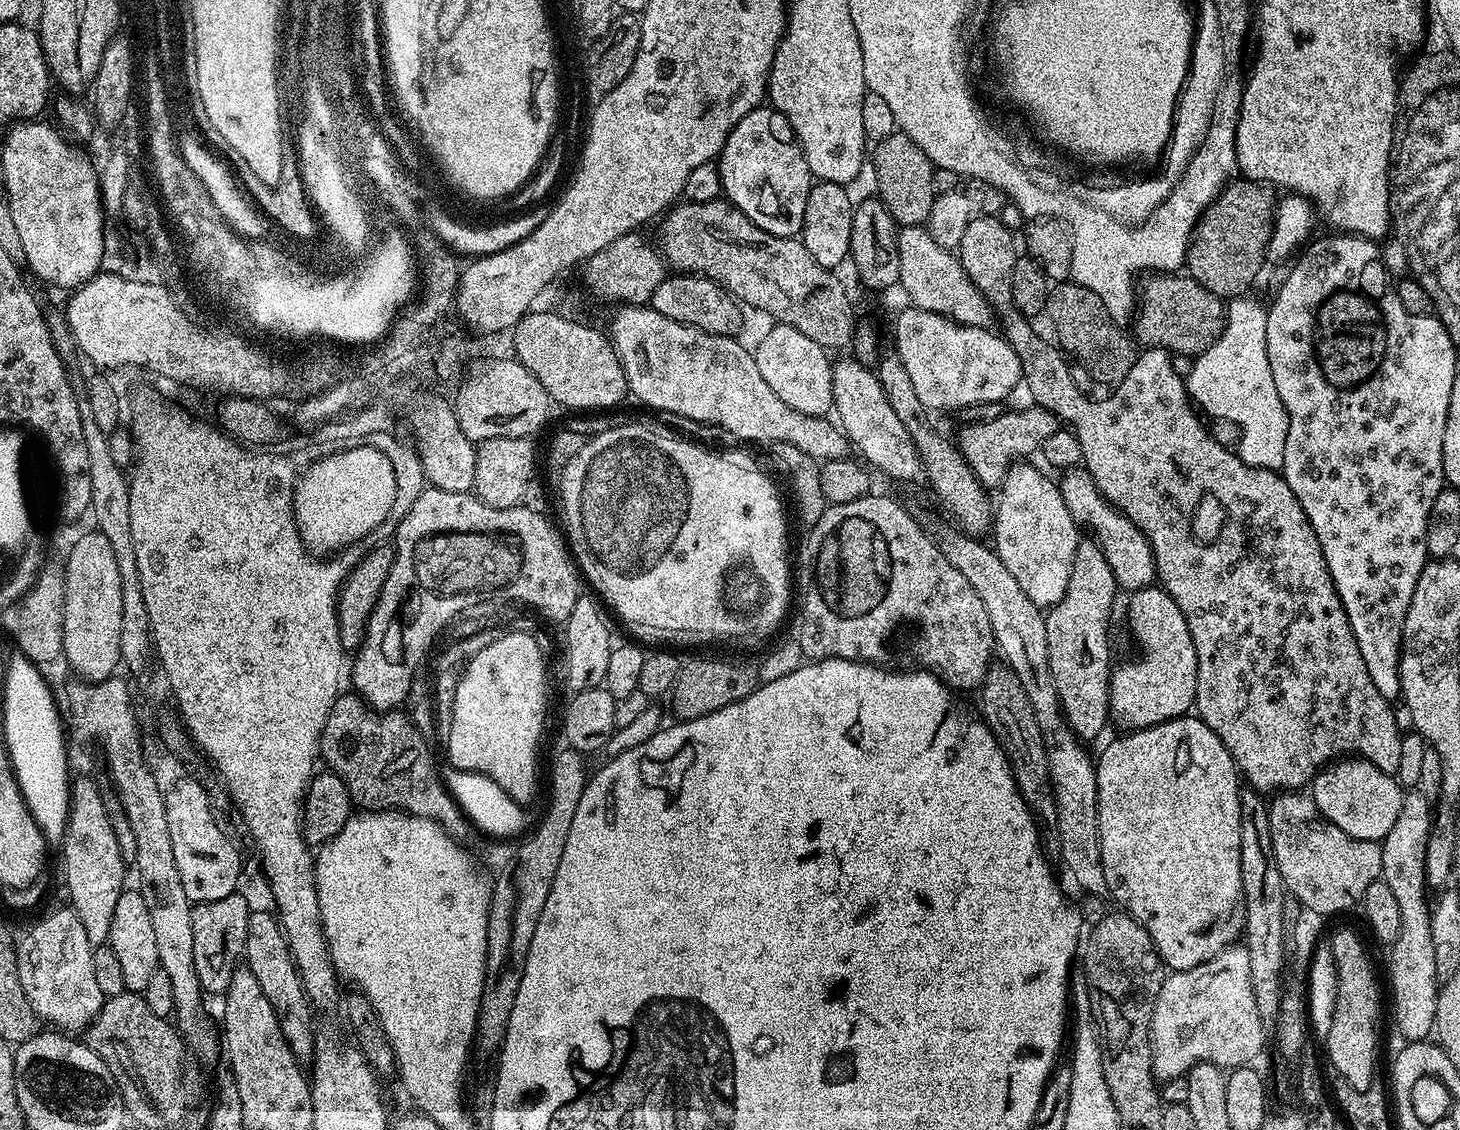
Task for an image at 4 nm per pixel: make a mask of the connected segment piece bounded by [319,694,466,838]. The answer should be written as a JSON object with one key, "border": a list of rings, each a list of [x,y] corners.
{"border":[[[341,694],[337,696],[334,706],[330,710],[330,718],[324,727],[324,733],[320,735],[319,755],[327,767],[342,782],[346,782],[346,790],[350,794],[353,805],[357,809],[370,812],[386,812],[399,810],[409,812],[412,816],[421,816],[427,820],[433,820],[440,824],[451,836],[463,837],[464,824],[466,828],[466,817],[460,811],[460,805],[452,799],[442,779],[441,773],[436,773],[436,760],[424,741],[425,733],[415,728],[412,719],[403,711],[389,710],[377,712],[361,700],[355,694]]]}

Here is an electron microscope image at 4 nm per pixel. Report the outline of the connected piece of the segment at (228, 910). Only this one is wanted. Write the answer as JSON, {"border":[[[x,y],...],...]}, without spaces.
{"border":[[[237,890],[226,898],[218,898],[218,902],[204,902],[193,907],[194,970],[198,970],[198,980],[205,993],[224,993],[233,970],[241,963],[244,955],[250,905],[242,892]]]}

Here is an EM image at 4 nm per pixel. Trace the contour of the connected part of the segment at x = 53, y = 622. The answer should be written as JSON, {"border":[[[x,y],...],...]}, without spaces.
{"border":[[[45,563],[40,576],[21,600],[12,600],[4,614],[4,628],[12,635],[18,652],[37,666],[52,664],[64,654],[64,615],[66,614],[66,586],[64,569],[59,563]]]}

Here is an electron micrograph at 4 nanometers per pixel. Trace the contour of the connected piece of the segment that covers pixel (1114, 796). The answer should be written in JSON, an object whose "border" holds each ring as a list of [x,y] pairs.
{"border":[[[1189,714],[1179,716],[1176,720],[1167,720],[1149,728],[1138,728],[1125,731],[1117,740],[1112,740],[1100,752],[1100,760],[1095,761],[1096,785],[1098,786],[1098,830],[1100,831],[1100,849],[1102,850],[1102,870],[1106,874],[1106,882],[1111,899],[1116,899],[1121,909],[1134,917],[1150,934],[1156,952],[1169,969],[1181,972],[1187,968],[1198,966],[1210,958],[1223,952],[1228,945],[1228,936],[1192,936],[1192,932],[1204,932],[1212,920],[1224,920],[1224,916],[1237,915],[1242,904],[1240,895],[1240,873],[1232,870],[1227,872],[1224,868],[1207,868],[1204,864],[1232,864],[1240,862],[1240,827],[1238,826],[1238,806],[1240,805],[1241,781],[1238,779],[1236,764],[1231,754],[1222,746],[1218,734],[1210,730],[1200,721],[1199,716]]]}

